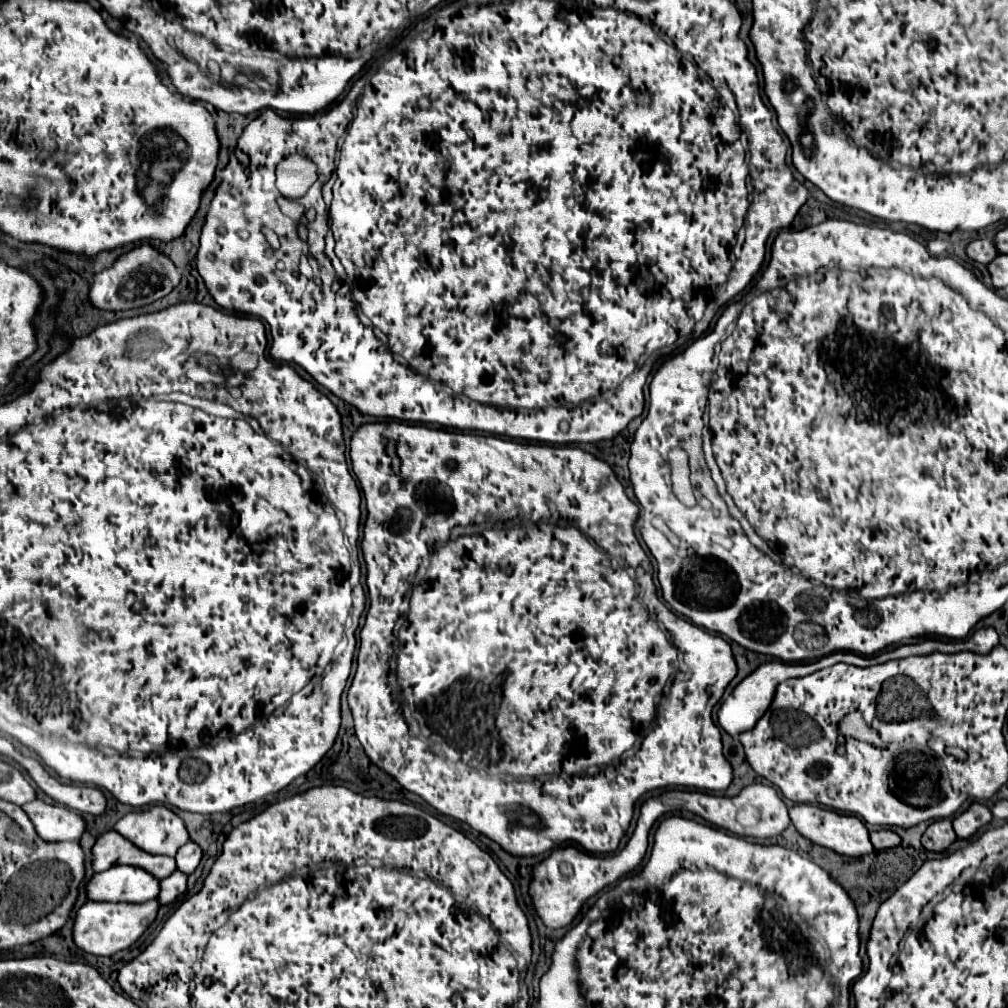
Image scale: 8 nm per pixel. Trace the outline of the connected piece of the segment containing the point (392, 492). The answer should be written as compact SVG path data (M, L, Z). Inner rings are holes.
M390 421L390 423L364 423L364 425L360 425L360 427L358 427L358 429L356 429L356 431L354 431L354 435L352 435L352 441L350 441L350 461L352 461L352 471L354 471L354 473L356 473L356 477L358 477L358 481L360 481L360 489L362 489L362 493L364 493L364 499L366 499L366 509L368 509L368 517L366 517L366 525L364 525L364 537L362 537L362 543L360 543L360 545L362 545L362 553L364 553L364 561L366 561L366 567L372 567L372 569L370 569L370 571L368 571L368 591L370 591L370 609L368 609L368 615L366 615L366 625L364 625L364 627L362 627L362 631L360 631L360 649L358 649L358 669L356 669L356 675L354 675L354 679L352 679L352 685L350 685L350 691L348 691L348 705L350 705L350 711L352 711L352 717L354 717L354 729L356 729L356 737L358 737L358 741L360 741L360 743L362 743L362 747L364 747L364 751L366 751L366 755L368 755L368 757L370 757L370 759L372 759L372 763L374 763L374 765L376 765L376 767L380 767L380 769L382 769L382 771L386 771L386 773L388 773L388 775L392 775L392 777L394 777L394 779L396 779L396 781L398 781L398 783L400 783L400 785L402 785L402 787L404 787L404 789L408 789L408 791L412 791L412 793L416 793L416 795L420 795L420 797L422 797L422 799L424 799L424 801L426 801L426 803L428 803L428 805L430 805L430 806L432 806L432 807L433 807L433 808L434 808L434 809L436 809L436 810L438 810L438 812L439 812L439 813L440 813L440 814L442 814L442 815L448 815L448 817L454 817L454 819L458 819L458 821L464 821L464 823L468 823L468 825L470 825L470 827L472 827L472 829L476 829L476 831L478 831L478 833L482 833L482 835L486 835L486 837L488 837L488 839L492 839L492 841L496 841L496 843L498 843L498 845L500 845L500 847L502 847L502 849L504 849L504 851L508 851L508 853L512 853L512 855L516 855L516 857L536 857L536 855L542 855L542 853L546 853L546 851L550 851L550 849L552 849L552 847L556 847L556 845L562 845L562 843L568 843L568 841L570 841L570 843L578 843L578 845L580 845L580 847L582 847L582 849L586 849L586 851L588 851L588 853L612 853L612 851L616 851L616 849L618 849L618 845L620 845L620 841L622 841L622 837L624 837L624 833L626 833L626 831L628 831L628 827L630 827L630 821L632 821L632 817L634 817L634 805L636 805L636 801L638 801L638 799L640 799L640 797L642 797L642 795L646 795L646 793L650 793L650 791L656 791L656 789L666 789L666 787L688 787L688 789L706 789L706 791L726 791L726 789L728 789L728 787L730 787L730 783L732 783L732 781L734 781L734 773L732 773L732 765L730 765L730 761L728 761L728 759L726 759L726 757L724 757L724 755L722 755L722 735L718 735L718 733L720 733L720 729L718 729L718 727L716 727L716 725L714 725L714 721L712 721L712 707L714 707L714 705L716 705L716 703L718 703L718 701L720 701L720 697L722 697L722 695L724 695L724 691L726 691L726 687L728 687L728 683L730 683L730 681L732 681L732 679L734 679L734 677L736 677L736 673L738 673L738 671L736 671L736 661L734 661L734 655L732 655L732 649L730 649L730 645L728 645L728 643L726 643L726 641L724 641L724 639L722 639L722 637L718 637L718 635L712 635L712 633L708 633L708 631L704 631L704 629L700 629L700 627L696 627L696 625L694 625L694 623L690 623L690 621L686 621L686 619L682 619L682 617L678 617L678 615L676 615L676 613L672 613L672 611L670 611L670 609L668 609L668 607L666 607L666 605L664 605L664 603L662 603L662 601L660 601L660 599L658 599L658 595L656 595L656 587L654 587L654 581L652 581L652 563L650 563L650 559L648 559L648 555L647 555L647 554L646 554L646 553L644 553L644 549L642 549L642 547L640 547L640 543L638 543L638 539L636 539L636 535L634 535L634 527L632 527L632 525L634 525L634 521L636 521L636 517L638 517L638 505L634 505L634 503L632 503L632 501L630 501L630 499L628 499L628 497L627 497L627 495L624 495L624 487L622 487L622 485L620 485L620 481L618 481L618 477L616 477L616 473L614 473L614 471L612 471L612 469L610 469L610 465L608 465L608 463L604 463L604 461L602 461L602 459L596 459L596 457L594 457L594 455L590 455L590 453L586 453L586 451L582 451L582 449L580 449L580 448L578 448L578 447L573 447L573 446L566 446L566 445L561 445L561 446L558 446L558 445L551 445L551 444L550 444L550 445L548 445L548 444L546 444L546 443L537 443L537 442L536 442L536 443L534 443L534 442L530 442L530 443L527 443L527 444L526 444L526 442L518 442L518 441L515 441L515 440L504 440L504 439L500 439L500 437L498 437L498 436L494 436L494 435L489 435L489 434L485 434L485 435L484 435L484 434L476 434L476 433L472 433L472 432L461 432L461 431L453 431L453 430L448 430L448 429L444 429L444 428L437 428L437 429L436 429L436 428L435 428L435 427L430 427L430 426L428 426L428 425L425 425L425 424L420 424L420 423L416 423L416 424L408 424L408 423L404 423L404 422L402 422L402 421ZM390 439L392 439L392 441L394 441L394 445L396 445L396 447L394 447L394 451L392 451L392 449L390 449ZM520 513L522 513L522 515L524 515L524 517L526 517L526 521L534 521L534 523L524 523L524 525L522 525L522 523L514 523L514 521L512 521L512 519L516 519L516 517L518 517L518 515L520 515ZM500 519L504 519L504 521L506 521L506 523L504 523L504 525L500 525L500 527L488 527L488 529L482 529L482 531L480 531L480 535L478 535L478 537L472 537L472 535L468 535L468 537L458 537L458 539L454 539L454 541L452 541L452 539L450 539L450 529L452 529L452 527L456 527L456 525L496 525L496 523L498 523L498 521L500 521ZM578 527L586 527L586 535L584 535L584 533L582 533L582 531L580 531L580 529L578 529ZM422 557L430 557L430 565L428 565L428 573L426 573L426 581L416 581L416 579L414 579L414 577L416 577L416 569L418 569L418 567L420 567L420 563L422 563ZM406 597L410 597L410 611L408 611L408 615L404 615L404 617L402 617L402 619L404 619L404 621L402 621L402 627L400 627L400 631L398 631L398 637L400 637L400 649L398 649L398 651L396 651L396 687L398 687L398 688L397 688L397 691L398 691L398 695L400 695L400 699L402 699L402 701L404 701L404 703L406 703L406 705L408 705L408 709L410 709L410 711L412 711L412 717L414 717L414 719L416 719L416 721L418 721L418 725L420 725L420 739L422 739L422 741L424 741L424 743L422 743L422 741L420 741L420 739L418 739L418 737L412 737L412 735L410 735L410 731L408 731L408 725L406 725L406 721L404 721L404 716L403 716L403 713L400 713L400 705L398 705L398 701L396 701L396 699L394 699L394 697L392 697L392 689L390 689L390 687L388 687L388 683L386 683L386 677L388 677L388 673L390 673L390 655L391 655L391 657L392 657L392 656L393 656L393 653L394 653L394 651L393 651L393 647L394 647L394 645L396 645L396 644L397 644L397 643L398 643L398 639L397 639L397 637L396 637L396 635L394 635L394 625L396 625L396 621L398 621L398 617L400 617L400 613L402 613L402 609L404 609L404 599L406 599ZM678 651L680 651L680 653L682 653L682 655L683 655L683 661L684 661L684 664L683 664L683 666L682 666L682 668L681 668L681 669L679 669L679 671L678 671L678 672L677 672L677 673L676 673L676 674L675 674L675 676L674 676L674 678L673 678L673 680L672 680L672 687L670 687L670 693L668 693L668 695L664 695L664 696L663 696L663 697L662 697L662 693L664 693L664 687L666 687L666 681L668 681L668 677L670 677L670 675L672 675L672 673L674 673L674 671L676 671L676 667L678 667ZM654 719L656 719L656 721L658 721L658 727L656 727L656 729L650 729L650 727L644 727L644 723L654 723ZM638 743L640 743L640 749L638 749L638 751L636 751L636 753L634 753L634 755L632 755L632 757L626 757L626 759L624 759L624 753L628 753L628 751L632 751L632 749L634 749L634 747L636 747L636 745L638 745ZM588 769L592 769L592 771L594 771L594 775L590 775L590 773L588 773ZM462 771L478 771L478 773L484 773L484 775L486 775L486 777L490 777L490 779L482 779L482 775L466 775L466 777L464 777L464 773L462 773Z

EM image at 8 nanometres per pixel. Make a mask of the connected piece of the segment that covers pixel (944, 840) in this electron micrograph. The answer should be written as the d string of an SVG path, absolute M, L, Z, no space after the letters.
M938 819L938 821L934 821L926 829L926 833L922 837L924 849L936 851L936 853L938 851L946 851L954 841L956 841L956 833L952 829L952 821L950 819Z

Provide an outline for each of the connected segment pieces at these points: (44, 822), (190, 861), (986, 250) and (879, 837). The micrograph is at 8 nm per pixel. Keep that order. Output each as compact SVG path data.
M36 799L22 805L22 809L28 813L44 841L78 841L86 831L84 817L68 807Z
M188 841L186 845L182 845L182 849L178 849L178 855L176 855L176 863L178 863L178 869L184 871L184 873L194 873L194 869L198 867L202 859L202 849L198 843L194 841Z
M976 239L966 247L966 253L970 259L978 261L978 263L990 263L994 257L998 257L998 249L994 239Z
M882 829L882 831L874 831L870 833L870 841L876 849L892 849L892 847L898 847L902 843L900 835L890 831L890 829Z

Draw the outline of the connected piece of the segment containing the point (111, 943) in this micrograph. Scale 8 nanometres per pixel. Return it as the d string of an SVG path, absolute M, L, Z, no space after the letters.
M150 899L146 903L84 903L74 921L74 943L92 955L114 955L122 949L128 949L156 919L160 909L158 899Z

